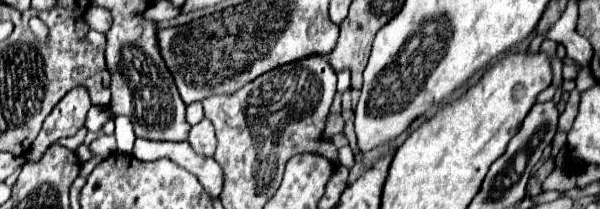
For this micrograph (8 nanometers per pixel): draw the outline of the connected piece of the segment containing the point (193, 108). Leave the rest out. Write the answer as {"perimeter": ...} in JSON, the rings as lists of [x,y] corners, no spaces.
{"perimeter":[[[193,103],[187,107],[187,121],[189,125],[197,125],[203,119],[203,105],[201,103]]]}

